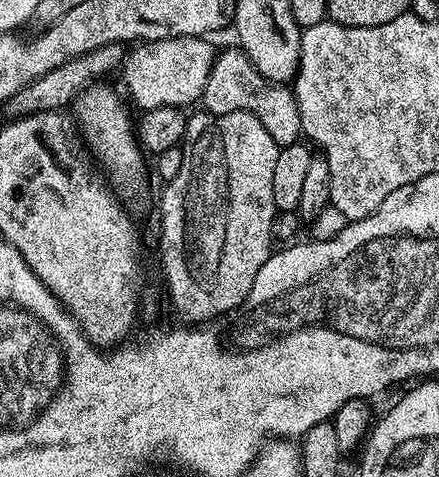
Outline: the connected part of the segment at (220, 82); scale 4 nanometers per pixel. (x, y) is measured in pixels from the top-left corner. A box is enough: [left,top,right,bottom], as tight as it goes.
[201,47,303,146]

